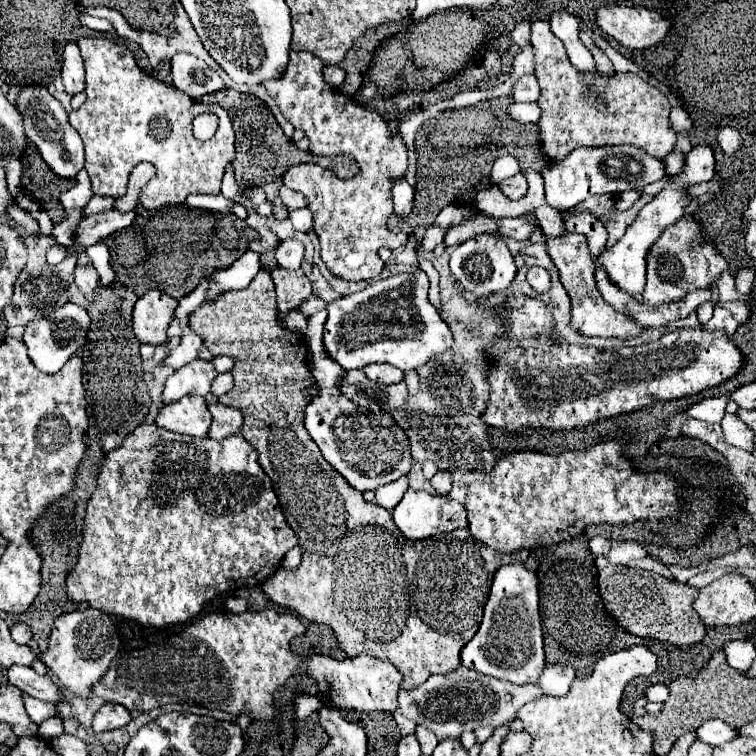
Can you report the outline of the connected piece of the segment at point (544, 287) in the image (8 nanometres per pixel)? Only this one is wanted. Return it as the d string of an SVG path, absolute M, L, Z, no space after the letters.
M531 267L526 275L526 279L538 293L544 293L550 288L550 275L542 267Z

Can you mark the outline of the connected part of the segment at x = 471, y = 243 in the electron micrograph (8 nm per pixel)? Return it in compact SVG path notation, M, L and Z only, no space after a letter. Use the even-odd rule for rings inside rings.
M480 233L476 237L464 241L462 245L458 245L452 251L450 271L464 289L472 291L478 297L486 297L486 295L500 293L500 291L510 287L510 283L516 275L516 265L514 265L514 257L510 255L510 251L506 247L506 241L500 235Z

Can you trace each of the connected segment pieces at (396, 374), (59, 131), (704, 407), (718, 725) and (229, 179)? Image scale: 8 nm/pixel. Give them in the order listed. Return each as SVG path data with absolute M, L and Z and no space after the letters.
M372 363L372 367L364 367L364 373L368 375L368 379L384 383L384 385L400 383L404 379L404 373L388 363Z
M24 87L22 93L18 95L16 107L24 117L24 129L28 139L38 147L48 167L60 177L66 179L76 177L76 173L84 167L84 145L80 135L68 123L68 115L64 107L48 93L46 87Z
M710 397L688 409L688 415L708 423L720 423L726 409L726 397Z
M710 719L710 721L706 721L706 723L696 731L696 735L698 735L702 741L710 743L712 747L722 745L722 743L728 743L728 739L736 737L736 733L734 733L724 721L720 721L720 719Z
M228 165L226 167L226 173L224 173L224 179L222 179L222 195L224 197L240 197L238 195L238 183L236 183L236 179L234 179L234 169L232 169L232 165Z

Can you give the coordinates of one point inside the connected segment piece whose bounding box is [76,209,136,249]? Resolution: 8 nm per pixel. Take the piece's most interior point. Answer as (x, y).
(94, 227)

